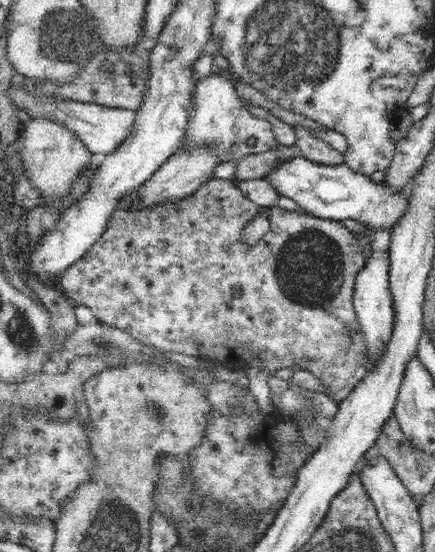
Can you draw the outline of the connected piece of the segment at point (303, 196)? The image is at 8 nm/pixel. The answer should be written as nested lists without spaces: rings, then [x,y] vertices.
[[[303,155],[287,163],[279,163],[269,175],[275,179],[275,187],[279,189],[281,195],[291,197],[301,209],[313,213],[319,219],[331,219],[339,223],[351,219],[365,227],[369,225],[371,231],[389,231],[389,233],[405,215],[413,189],[411,181],[401,189],[391,189],[385,185],[385,181],[377,183],[369,175],[355,173],[353,169],[349,169],[347,163],[323,165],[309,161]]]

